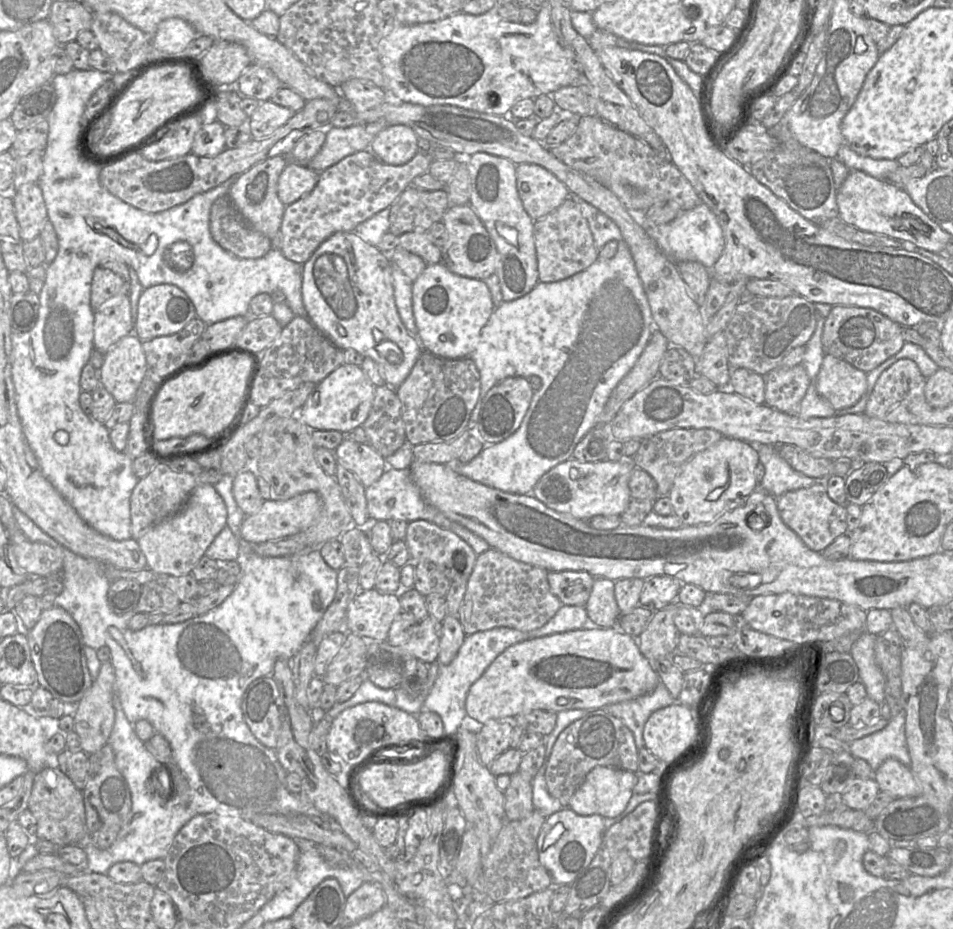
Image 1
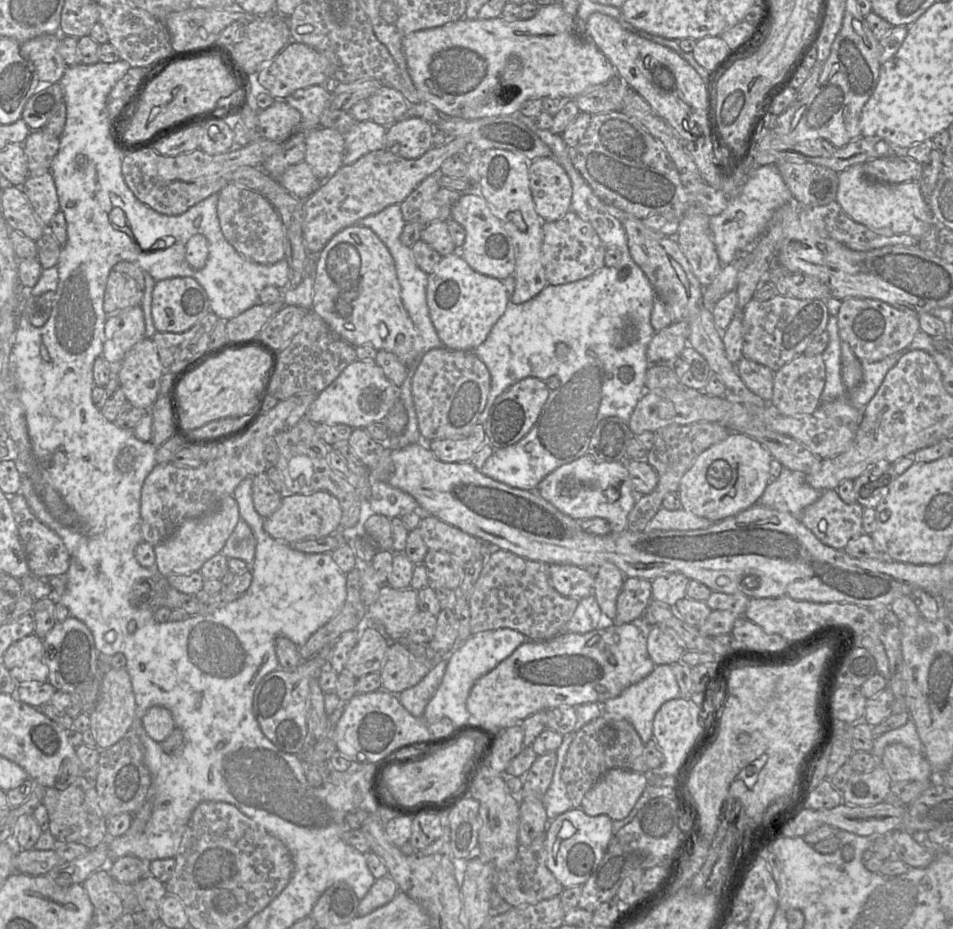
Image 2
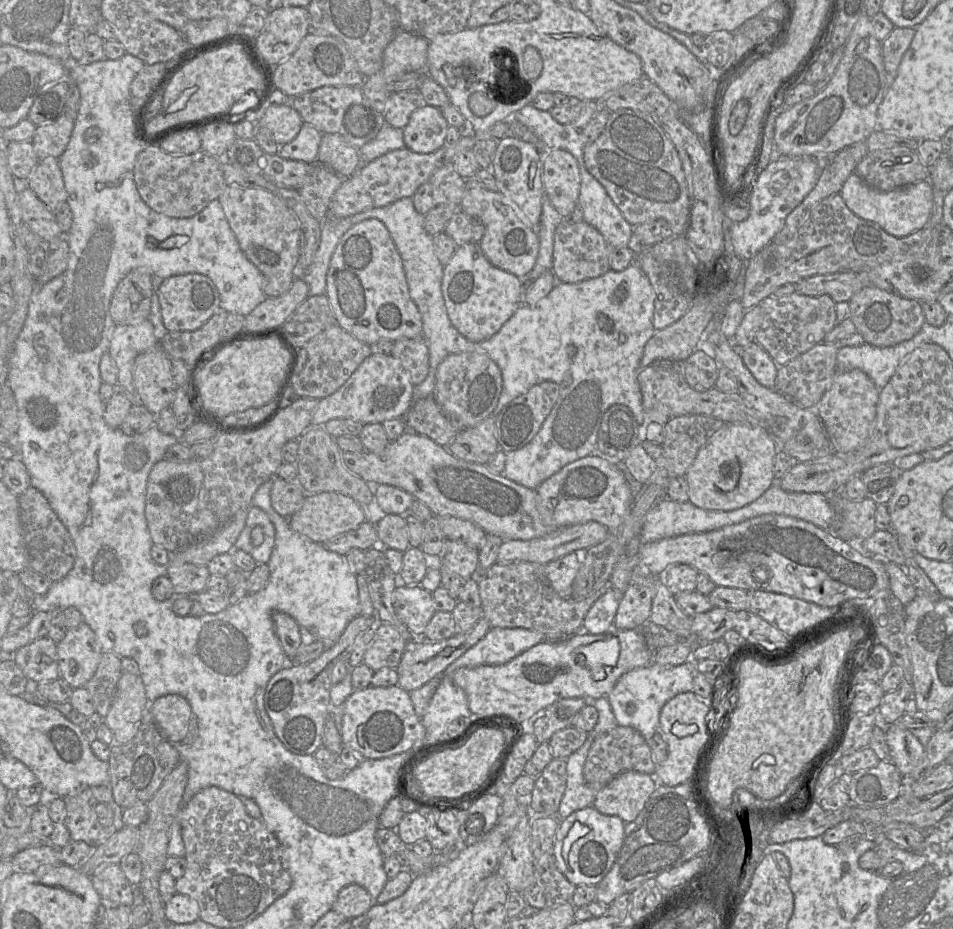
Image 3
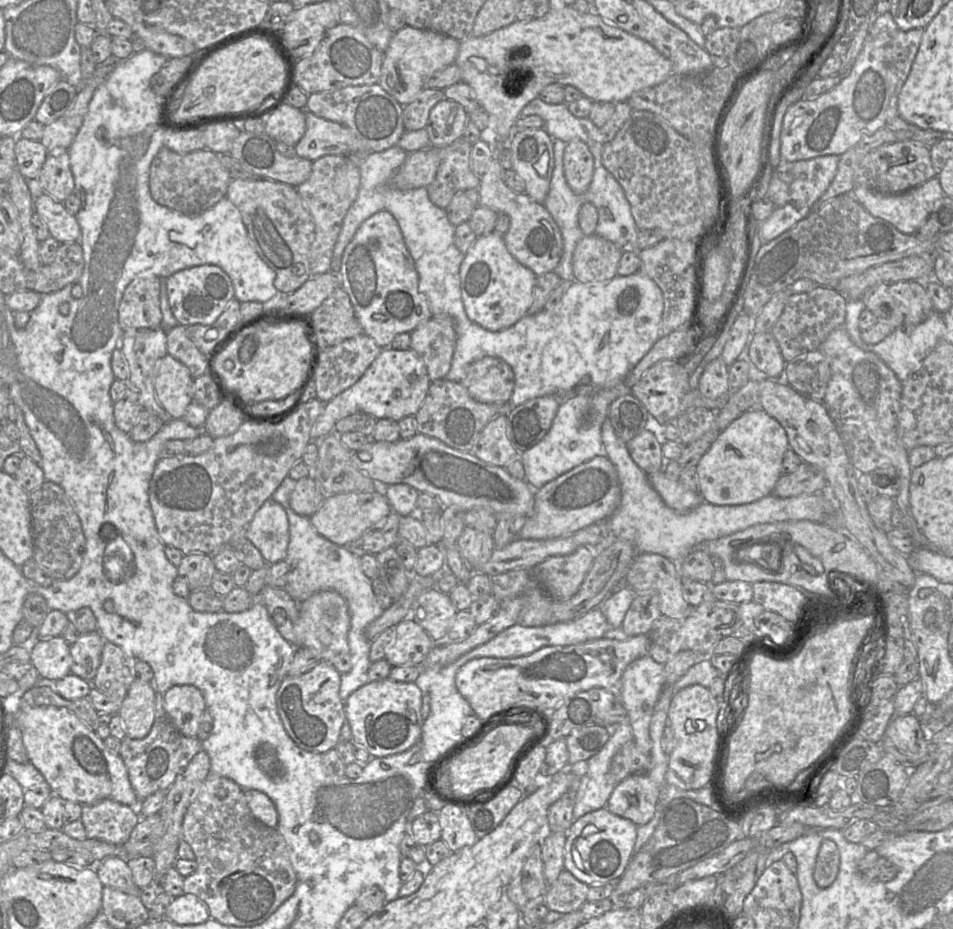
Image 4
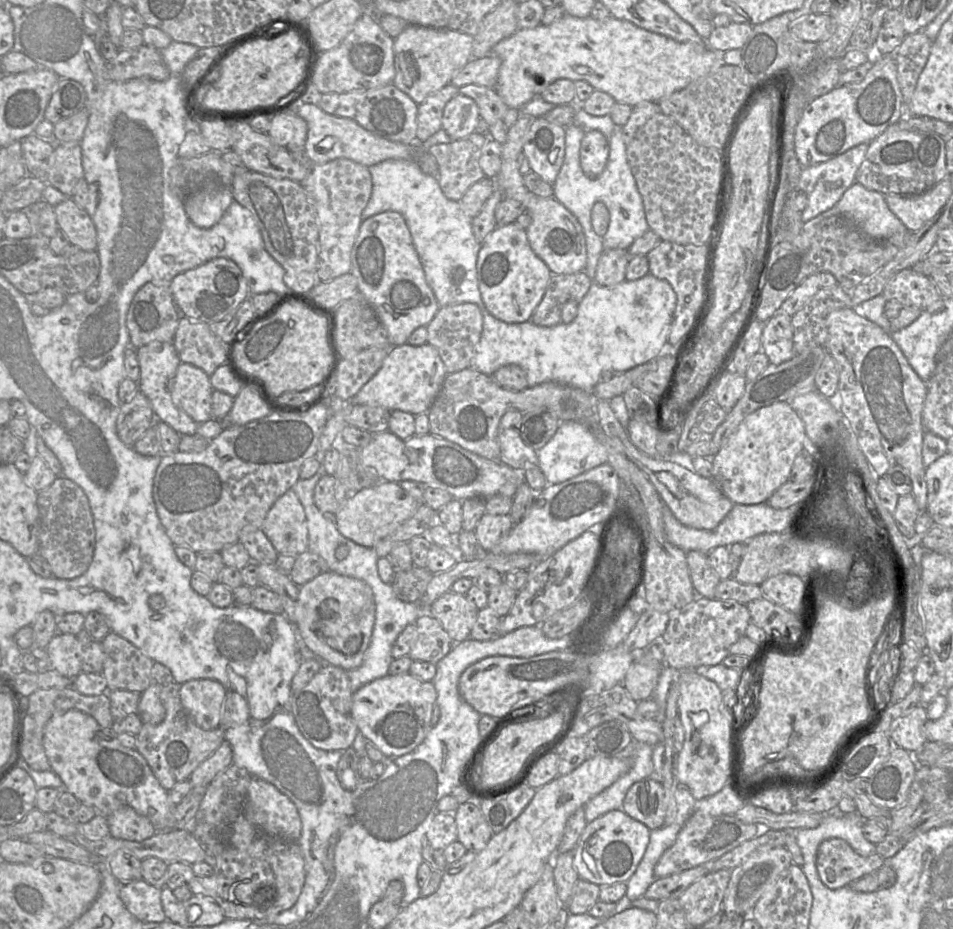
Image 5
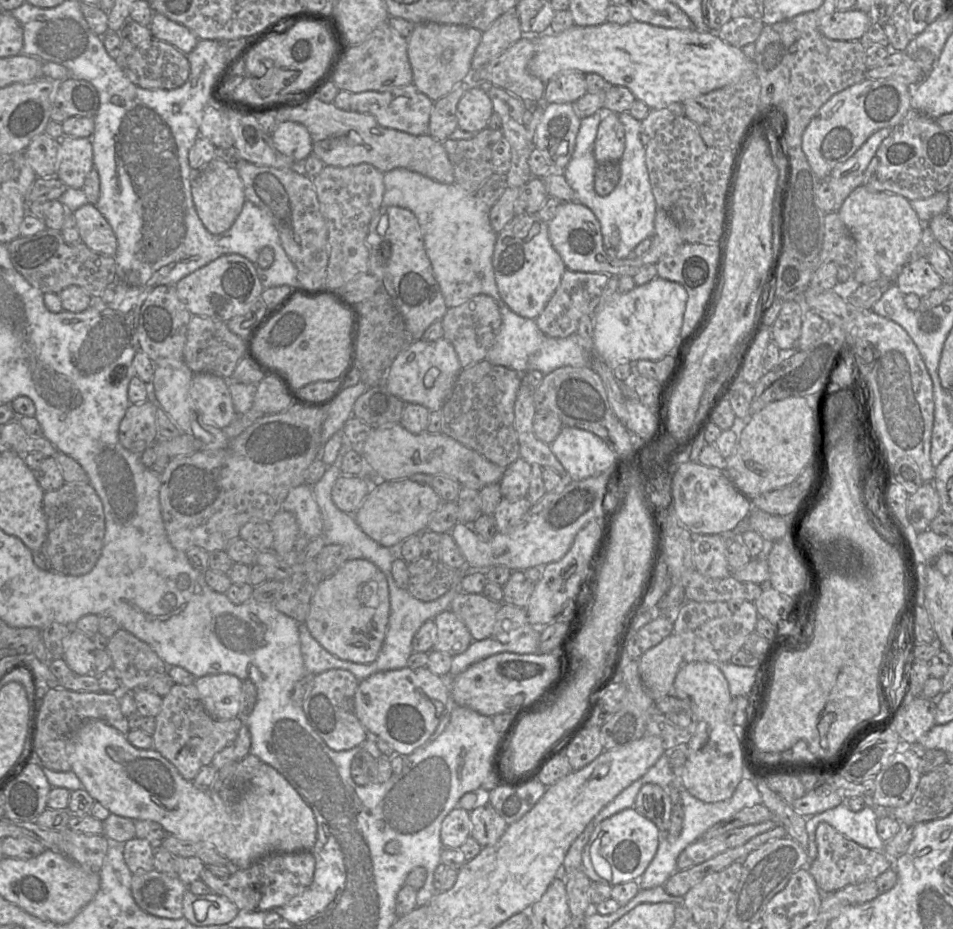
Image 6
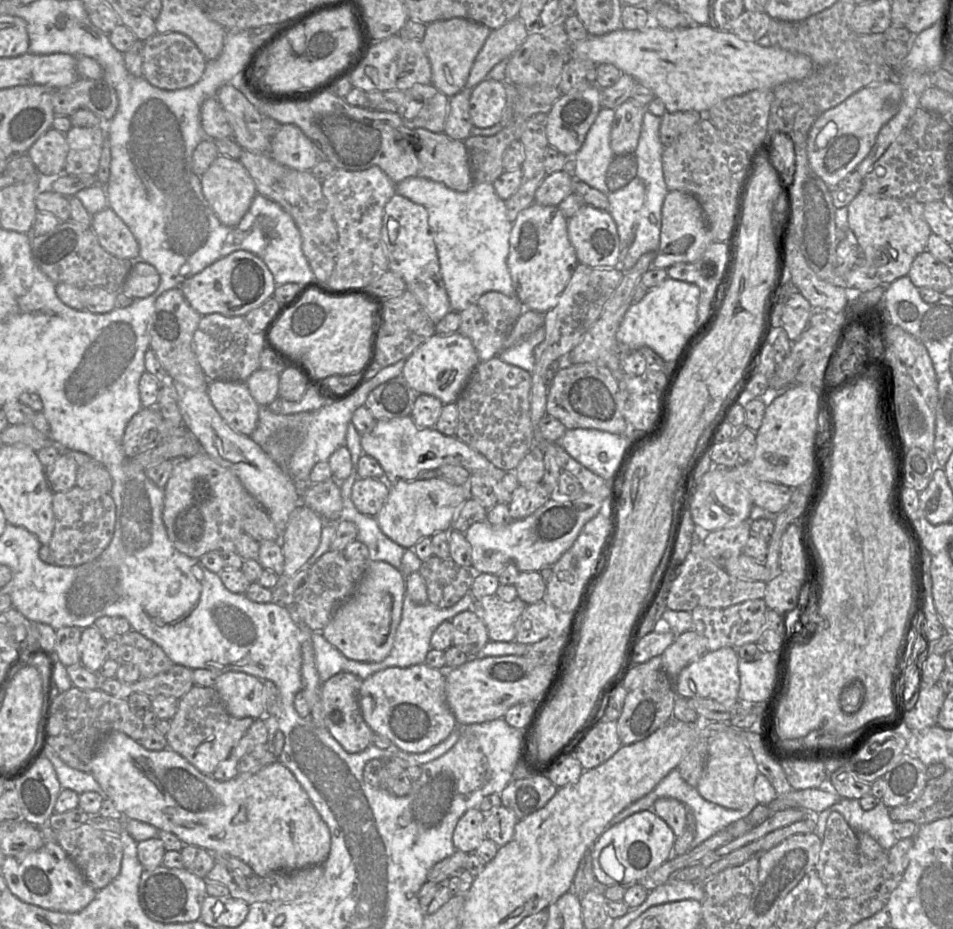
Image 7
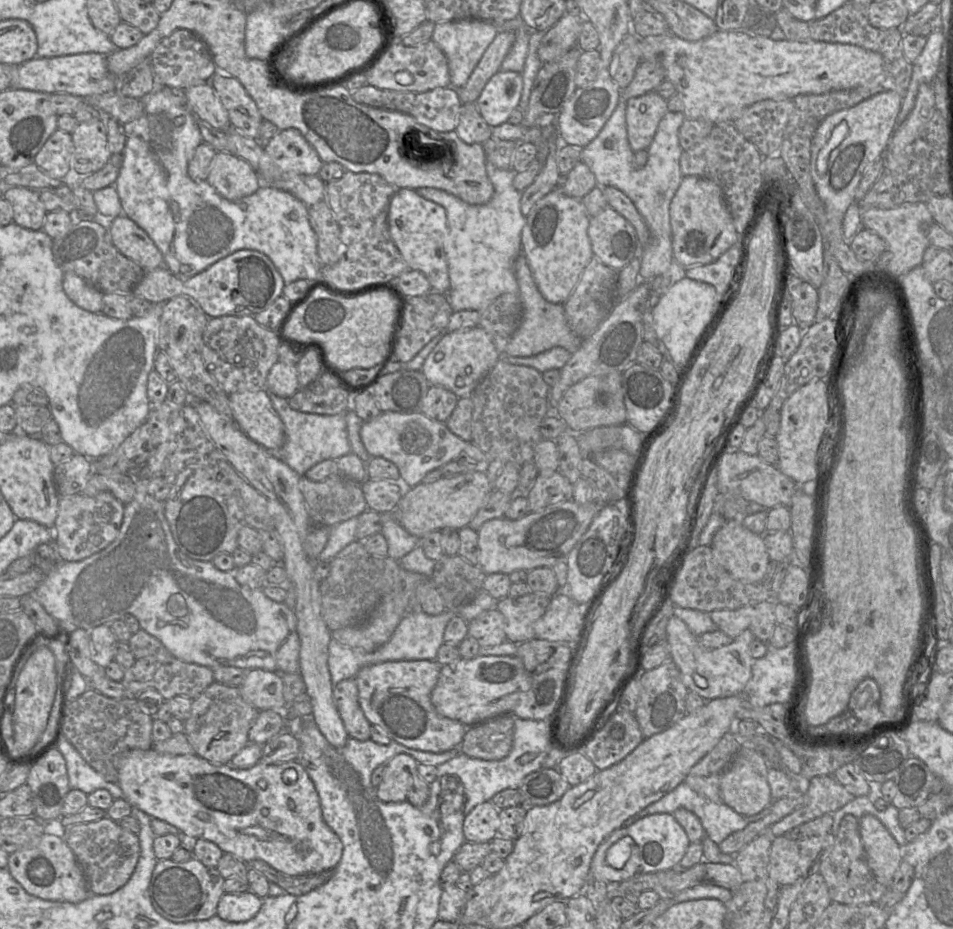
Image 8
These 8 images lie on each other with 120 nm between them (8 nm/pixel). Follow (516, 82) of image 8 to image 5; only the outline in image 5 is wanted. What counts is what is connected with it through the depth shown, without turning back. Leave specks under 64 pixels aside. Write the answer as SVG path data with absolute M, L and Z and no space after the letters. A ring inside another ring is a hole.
M462 94L453 97L444 107L442 129L455 141L475 133L480 113L476 102Z

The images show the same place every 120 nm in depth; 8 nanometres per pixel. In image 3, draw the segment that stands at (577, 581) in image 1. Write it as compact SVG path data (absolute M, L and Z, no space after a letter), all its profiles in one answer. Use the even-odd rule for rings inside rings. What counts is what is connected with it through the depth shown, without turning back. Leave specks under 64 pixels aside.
M582 553L567 554L544 565L545 575L553 590L562 598L570 598L573 582L582 563Z

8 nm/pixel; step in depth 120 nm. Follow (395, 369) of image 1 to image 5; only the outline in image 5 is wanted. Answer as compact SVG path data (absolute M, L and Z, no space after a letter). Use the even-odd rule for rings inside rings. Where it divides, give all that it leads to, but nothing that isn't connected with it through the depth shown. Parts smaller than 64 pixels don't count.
M396 211L375 214L362 222L351 252L350 273L356 278L358 290L374 307L393 346L407 342L418 327L427 326L440 306L428 285L419 255L404 217Z

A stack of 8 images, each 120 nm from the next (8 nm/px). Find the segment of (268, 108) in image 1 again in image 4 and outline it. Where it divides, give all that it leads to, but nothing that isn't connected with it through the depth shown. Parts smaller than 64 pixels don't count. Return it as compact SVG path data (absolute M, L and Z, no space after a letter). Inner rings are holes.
M279 103L261 119L265 119L265 134L274 141L296 145L306 131L305 109Z

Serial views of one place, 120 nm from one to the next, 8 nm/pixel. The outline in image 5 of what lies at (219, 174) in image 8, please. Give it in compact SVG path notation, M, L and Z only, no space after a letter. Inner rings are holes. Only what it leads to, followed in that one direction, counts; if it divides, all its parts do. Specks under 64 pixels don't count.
M218 184L202 188L185 197L184 208L193 224L208 229L221 219L233 201L231 186Z

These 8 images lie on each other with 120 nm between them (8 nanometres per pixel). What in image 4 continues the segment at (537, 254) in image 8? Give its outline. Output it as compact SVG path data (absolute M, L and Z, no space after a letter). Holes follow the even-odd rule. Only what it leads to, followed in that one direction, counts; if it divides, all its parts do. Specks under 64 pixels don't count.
M491 233L479 237L465 253L460 266L461 297L468 318L490 331L514 325L532 305L536 277L510 254L503 236Z

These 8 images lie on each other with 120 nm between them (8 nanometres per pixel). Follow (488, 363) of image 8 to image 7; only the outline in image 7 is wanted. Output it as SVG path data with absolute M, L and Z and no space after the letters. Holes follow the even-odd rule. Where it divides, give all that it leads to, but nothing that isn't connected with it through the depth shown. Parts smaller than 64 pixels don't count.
M459 332L451 335L434 334L406 359L402 376L418 394L435 396L446 405L457 401L479 363L479 356L470 338Z

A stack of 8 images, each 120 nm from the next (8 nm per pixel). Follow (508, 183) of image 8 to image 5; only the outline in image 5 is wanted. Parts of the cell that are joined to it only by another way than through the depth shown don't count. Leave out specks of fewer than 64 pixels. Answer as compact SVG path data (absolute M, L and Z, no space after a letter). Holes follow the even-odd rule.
M389 159L368 168L373 188L361 214L362 221L385 211L400 213L408 225L426 281L439 306L474 303L480 309L486 309L476 271L481 243L473 235L472 218L464 213L459 202L448 199L437 178L424 173L412 160Z

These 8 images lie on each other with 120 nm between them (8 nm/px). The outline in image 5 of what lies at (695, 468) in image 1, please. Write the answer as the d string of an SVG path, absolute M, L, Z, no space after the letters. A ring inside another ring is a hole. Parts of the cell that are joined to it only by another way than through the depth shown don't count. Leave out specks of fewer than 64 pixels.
M776 402L761 407L740 423L711 458L711 478L734 504L764 503L789 480L794 460L806 445L804 423L789 402Z

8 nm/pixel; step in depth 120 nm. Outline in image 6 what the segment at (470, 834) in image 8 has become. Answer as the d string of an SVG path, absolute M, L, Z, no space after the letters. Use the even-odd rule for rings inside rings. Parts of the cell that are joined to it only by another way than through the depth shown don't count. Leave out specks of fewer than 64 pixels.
M453 809L441 824L440 839L443 848L459 849L470 837L471 829L470 812Z

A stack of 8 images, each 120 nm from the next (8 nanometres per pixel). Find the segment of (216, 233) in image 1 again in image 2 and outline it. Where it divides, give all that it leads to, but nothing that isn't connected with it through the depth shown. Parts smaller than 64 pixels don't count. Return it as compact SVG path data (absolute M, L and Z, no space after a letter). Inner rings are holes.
M229 183L219 192L217 215L225 239L246 259L271 265L285 258L282 222L271 203L260 193Z

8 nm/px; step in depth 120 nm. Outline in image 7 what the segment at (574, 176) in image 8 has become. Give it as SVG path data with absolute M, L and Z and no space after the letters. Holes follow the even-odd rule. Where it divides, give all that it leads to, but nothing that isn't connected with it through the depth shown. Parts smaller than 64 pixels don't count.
M559 171L547 175L537 188L534 203L557 206L565 197L573 193L573 174Z

